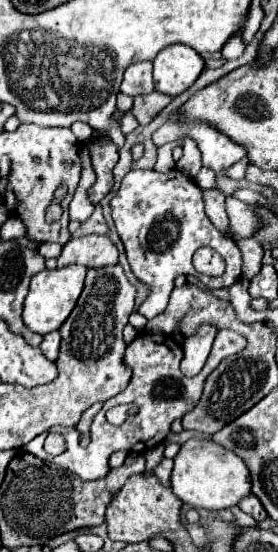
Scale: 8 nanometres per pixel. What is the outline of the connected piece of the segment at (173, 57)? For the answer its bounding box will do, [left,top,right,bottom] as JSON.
[154,44,204,96]

